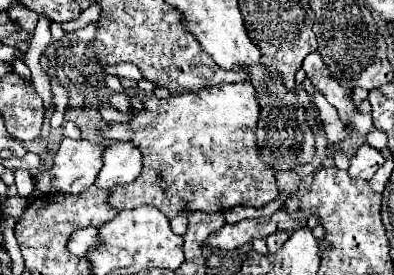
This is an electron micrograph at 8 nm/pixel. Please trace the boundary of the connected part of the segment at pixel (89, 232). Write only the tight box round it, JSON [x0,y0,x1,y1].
[67,227,97,257]

